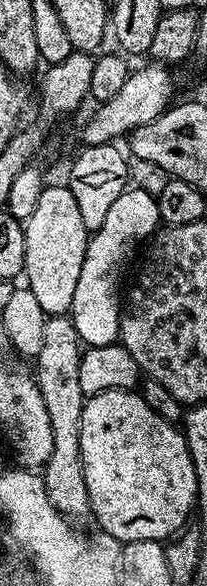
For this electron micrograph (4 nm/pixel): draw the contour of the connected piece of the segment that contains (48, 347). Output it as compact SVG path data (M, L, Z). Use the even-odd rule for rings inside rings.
M69 315L46 316L45 326L43 327L43 347L35 358L35 365L37 365L35 376L39 391L43 395L43 403L47 406L47 415L51 418L51 435L55 438L55 447L51 447L51 459L47 459L47 463L43 467L43 478L49 501L57 508L57 512L66 519L74 519L73 517L88 518L90 516L87 483L83 475L83 459L79 447L83 407L87 400L85 392L79 387L79 363L81 362L82 352L83 342L76 333L75 323L71 317Z

